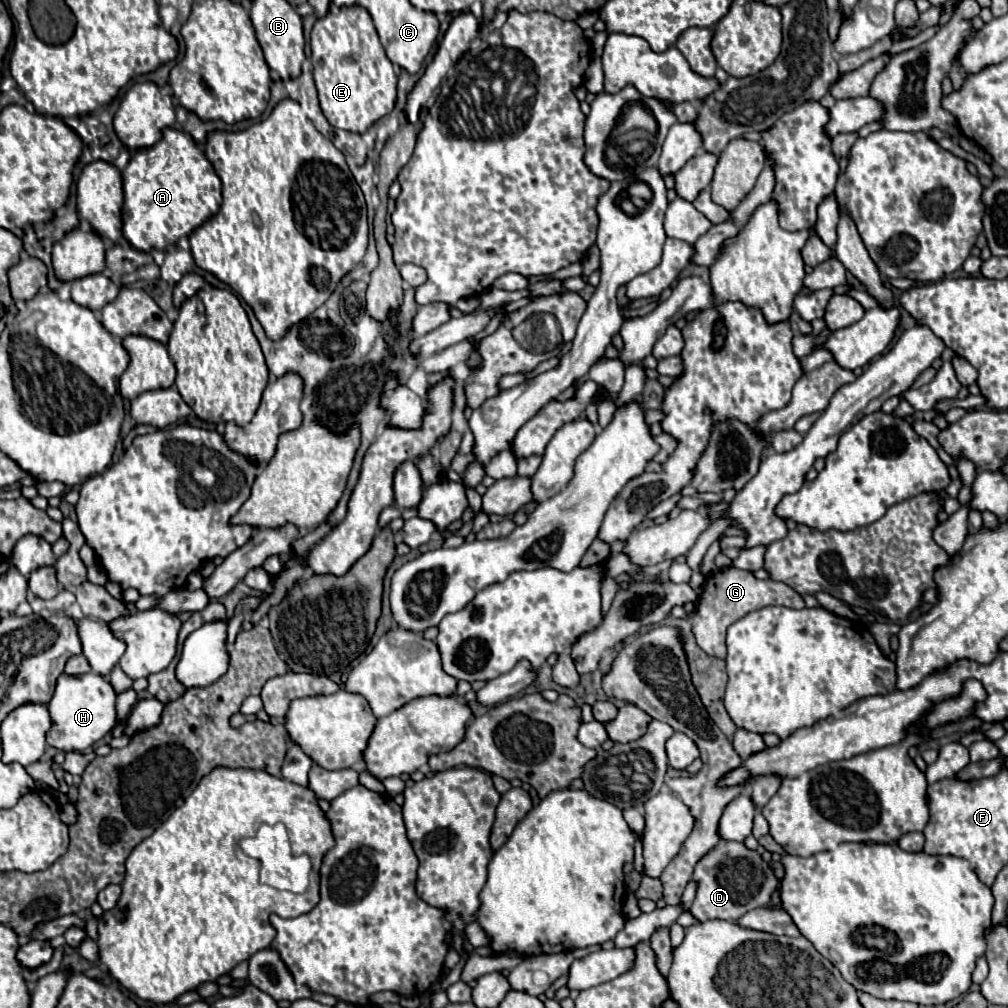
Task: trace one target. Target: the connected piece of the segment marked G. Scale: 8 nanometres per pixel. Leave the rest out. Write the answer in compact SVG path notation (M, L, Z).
M725 568L717 570L705 582L705 592L701 594L701 604L697 602L697 612L693 616L693 634L697 644L715 658L725 658L725 632L739 618L747 616L753 610L765 606L789 606L789 608L805 608L803 598L785 584L775 584L773 580L757 580L751 572Z

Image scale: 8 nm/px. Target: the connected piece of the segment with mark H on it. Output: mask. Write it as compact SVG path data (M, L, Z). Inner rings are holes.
M93 672L81 674L81 676L61 674L57 678L53 698L47 704L49 716L53 720L47 732L47 744L63 752L87 750L117 724L115 700L117 700L117 694L113 692L111 684L105 678L101 678L101 674L93 674Z

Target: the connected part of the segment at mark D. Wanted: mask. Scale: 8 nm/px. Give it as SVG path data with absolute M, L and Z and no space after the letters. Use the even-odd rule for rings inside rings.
M721 840L707 856L699 860L693 872L693 880L699 880L699 888L689 912L699 922L711 918L735 922L749 910L767 906L773 886L777 884L773 872L769 870L769 864L763 862L755 850L745 848L743 842L725 842L725 840Z

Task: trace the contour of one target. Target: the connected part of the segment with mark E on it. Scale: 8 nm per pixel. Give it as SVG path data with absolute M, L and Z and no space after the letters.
M351 6L351 8L341 8L339 14L329 12L325 18L317 20L313 30L311 30L311 62L313 62L313 78L317 92L319 92L319 102L325 118L329 120L331 126L347 130L347 132L367 132L367 128L387 116L394 109L397 95L398 75L393 70L393 64L385 56L385 50L379 42L377 30L373 26L373 20L369 12L361 6Z

